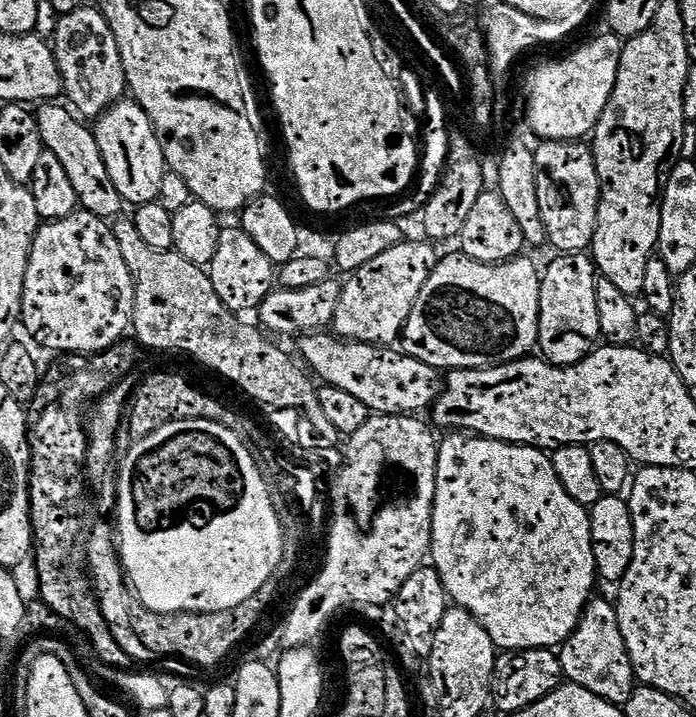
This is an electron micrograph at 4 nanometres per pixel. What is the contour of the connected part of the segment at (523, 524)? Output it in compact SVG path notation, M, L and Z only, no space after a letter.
M448 434L445 436L448 437L446 437L445 440L441 439L439 441L436 450L436 493L434 494L434 500L432 502L432 546L430 549L430 560L435 567L437 574L442 578L444 588L448 591L451 603L465 608L465 610L468 611L468 613L471 614L486 630L486 634L490 636L492 643L496 645L497 649L507 650L509 652L519 652L525 648L559 649L564 641L569 640L570 637L572 637L572 631L576 629L578 622L580 621L580 615L583 614L585 606L588 605L588 601L593 599L594 592L592 592L592 587L594 587L595 584L598 584L596 560L589 554L592 547L592 535L590 534L590 524L588 522L589 509L583 504L574 502L574 498L570 498L570 494L566 494L564 483L558 478L558 474L554 470L554 466L552 465L552 461L547 451L539 448L530 448L526 444L507 444L501 440L485 440L471 434Z

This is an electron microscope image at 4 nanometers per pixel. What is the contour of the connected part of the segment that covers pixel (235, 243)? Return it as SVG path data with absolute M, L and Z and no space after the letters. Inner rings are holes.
M225 227L218 238L214 258L206 271L221 302L233 314L259 309L261 302L274 290L274 265L244 233L243 227ZM273 280L273 284L272 284Z

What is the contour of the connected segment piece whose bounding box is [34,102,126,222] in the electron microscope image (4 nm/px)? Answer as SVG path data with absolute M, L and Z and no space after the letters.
M44 102L35 109L34 115L43 147L59 168L66 170L69 185L74 186L77 205L105 222L111 221L111 216L119 217L119 212L125 211L126 205L106 174L106 164L98 150L95 131L89 125L87 128L86 125L79 124L84 122L77 119L67 107L59 108L58 105L56 102Z

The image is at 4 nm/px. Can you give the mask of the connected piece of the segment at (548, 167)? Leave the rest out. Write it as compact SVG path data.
M562 141L560 143L540 142L535 145L536 189L538 190L538 210L544 223L547 243L553 244L560 254L587 253L592 246L596 229L596 215L600 205L600 172L592 157L591 147L584 142Z

